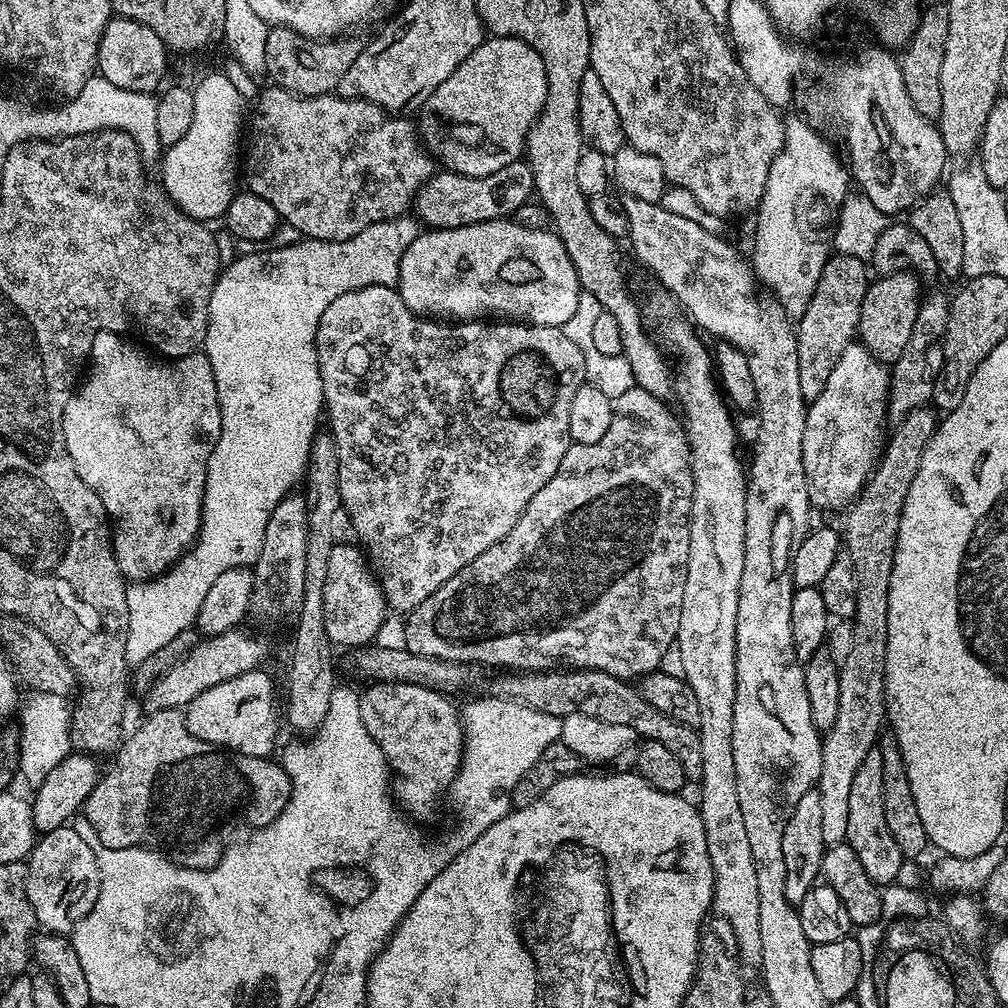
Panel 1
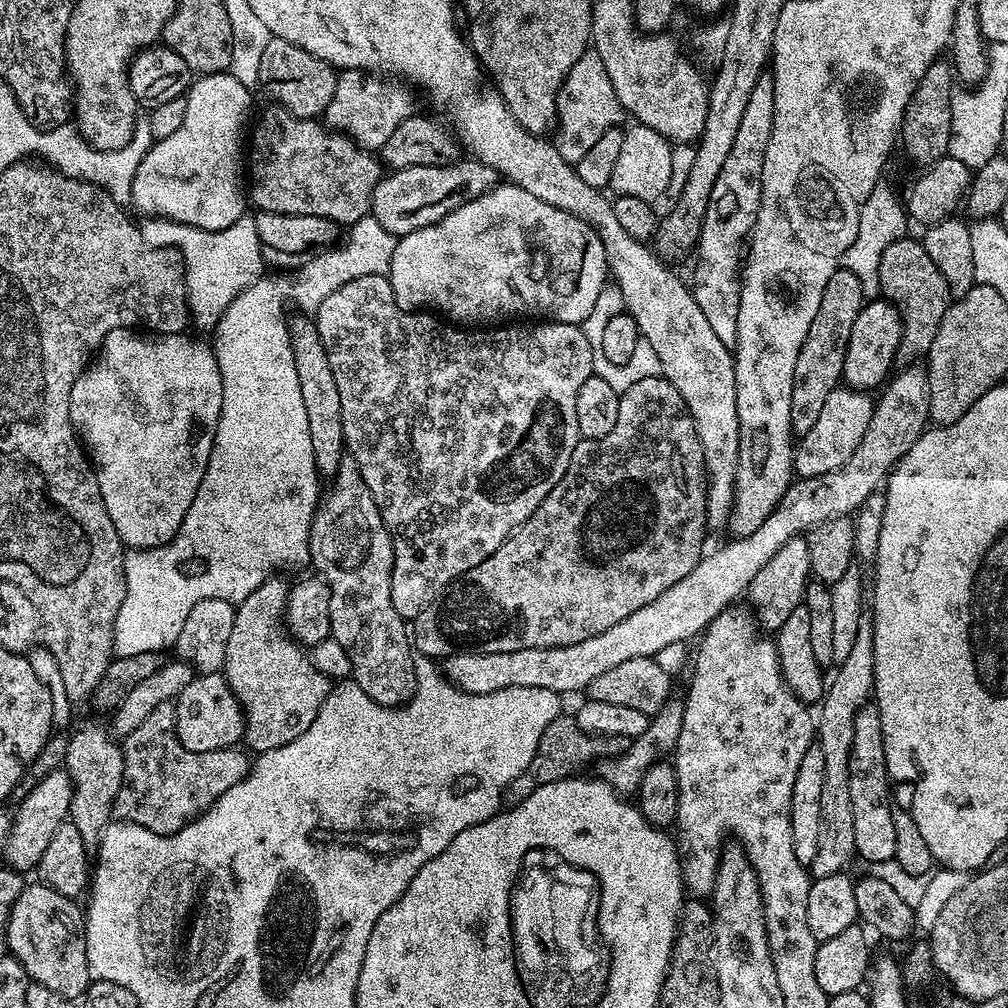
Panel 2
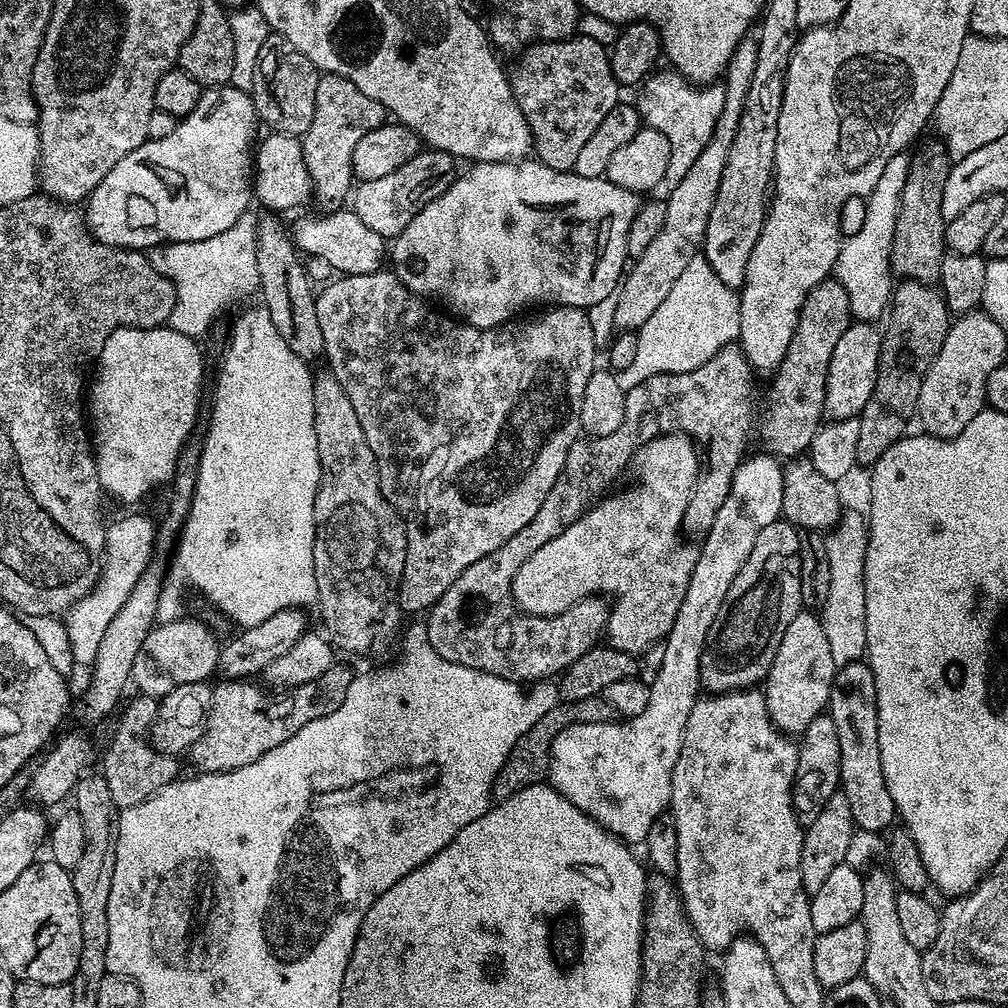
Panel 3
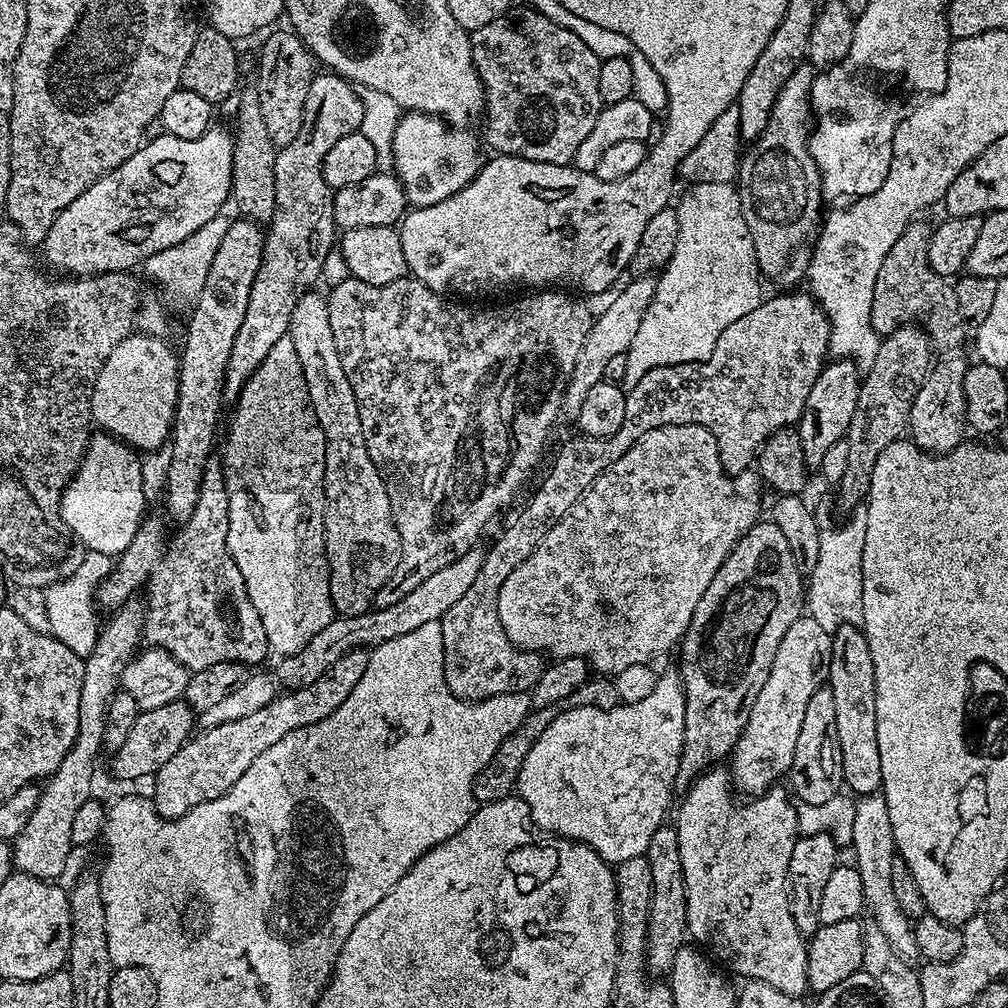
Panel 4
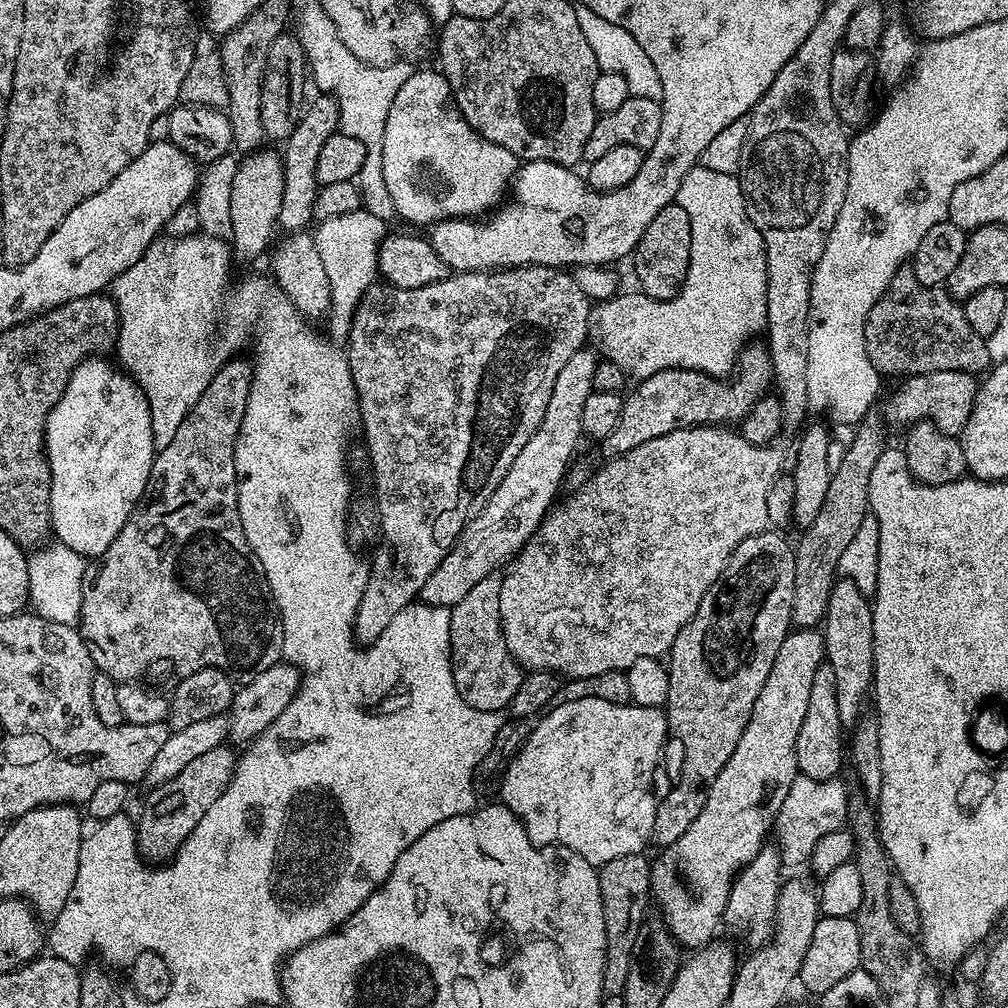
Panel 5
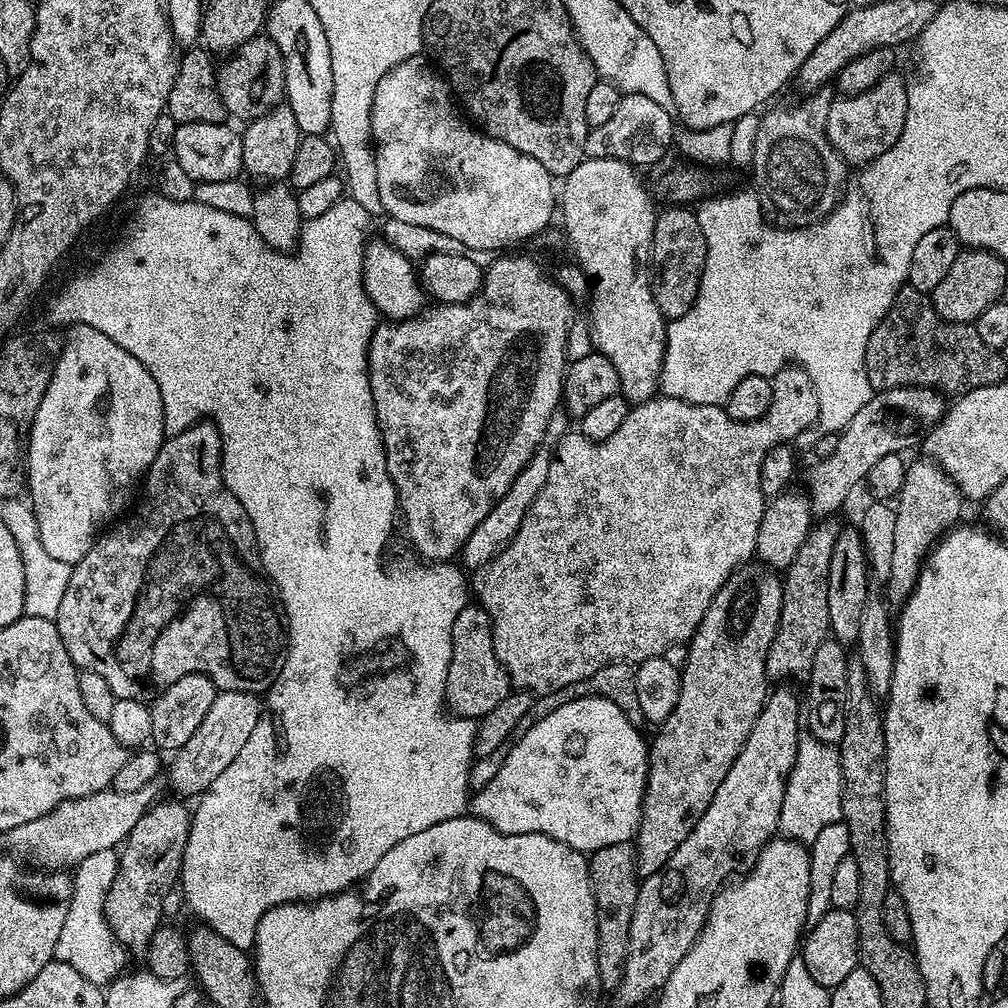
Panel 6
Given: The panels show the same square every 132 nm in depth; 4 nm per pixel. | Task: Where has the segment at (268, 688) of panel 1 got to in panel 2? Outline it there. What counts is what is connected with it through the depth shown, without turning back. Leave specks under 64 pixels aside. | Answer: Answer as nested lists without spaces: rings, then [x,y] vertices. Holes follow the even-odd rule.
[[[205,672],[197,675],[190,682],[190,686],[186,686],[186,690],[182,690],[182,694],[176,697],[174,703],[176,705],[176,737],[178,742],[182,742],[182,746],[186,746],[186,750],[213,752],[214,750],[231,748],[243,741],[244,708],[238,702],[236,695],[232,693],[228,679],[220,672]]]

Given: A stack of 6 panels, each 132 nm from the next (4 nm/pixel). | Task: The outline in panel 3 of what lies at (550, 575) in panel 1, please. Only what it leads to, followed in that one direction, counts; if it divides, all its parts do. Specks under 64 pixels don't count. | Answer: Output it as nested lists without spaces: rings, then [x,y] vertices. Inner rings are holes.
[[[731,343],[718,350],[718,354],[714,354],[714,358],[707,360],[701,368],[678,374],[658,374],[627,389],[624,393],[626,418],[622,418],[622,426],[614,430],[614,434],[576,440],[566,454],[566,462],[562,466],[562,474],[558,474],[558,482],[550,486],[546,502],[538,506],[538,514],[534,514],[534,518],[530,518],[530,522],[526,522],[526,526],[522,526],[522,530],[518,530],[514,538],[498,546],[498,550],[486,554],[486,558],[478,558],[474,566],[466,566],[466,570],[462,570],[462,574],[454,578],[452,585],[437,598],[436,603],[427,609],[426,631],[430,646],[434,646],[434,650],[442,654],[442,658],[446,658],[446,662],[482,670],[486,674],[514,680],[524,686],[537,680],[559,677],[571,664],[578,662],[582,654],[597,647],[605,635],[608,622],[609,605],[603,599],[580,600],[570,606],[570,610],[562,610],[562,614],[557,616],[530,616],[521,612],[512,598],[512,579],[518,574],[522,562],[526,562],[526,558],[534,554],[534,550],[546,546],[550,538],[558,538],[558,534],[562,534],[566,526],[570,526],[581,514],[587,512],[593,502],[601,499],[613,487],[611,484],[619,478],[620,471],[627,464],[629,467],[633,463],[642,445],[665,434],[690,436],[697,445],[702,446],[706,463],[686,506],[683,531],[693,532],[696,538],[703,537],[710,530],[710,526],[714,526],[714,518],[718,518],[718,510],[722,510],[722,502],[726,502],[726,494],[730,494],[732,475],[746,455],[744,443],[748,440],[748,427],[752,424],[752,384],[748,381],[748,372],[750,373],[750,365],[744,359],[743,348]]]

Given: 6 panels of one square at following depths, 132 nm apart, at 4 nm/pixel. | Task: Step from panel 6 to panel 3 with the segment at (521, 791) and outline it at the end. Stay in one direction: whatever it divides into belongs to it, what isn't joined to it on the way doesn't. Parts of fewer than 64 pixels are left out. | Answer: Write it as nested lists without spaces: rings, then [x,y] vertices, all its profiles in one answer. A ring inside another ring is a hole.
[[[760,450],[757,456],[745,455],[741,460],[738,470],[732,475],[730,494],[726,494],[726,502],[722,502],[722,510],[718,510],[718,518],[714,518],[714,526],[710,526],[710,530],[702,537],[690,586],[682,598],[682,606],[678,610],[674,626],[663,639],[666,656],[662,668],[650,680],[650,706],[646,706],[642,714],[629,716],[619,722],[571,724],[566,726],[566,730],[562,730],[562,734],[558,734],[558,738],[554,738],[547,783],[570,802],[574,802],[578,810],[594,818],[611,836],[618,837],[629,846],[643,845],[646,834],[650,834],[650,822],[669,811],[672,802],[672,775],[678,762],[678,754],[682,750],[686,718],[690,718],[690,710],[694,710],[702,692],[700,663],[708,631],[710,626],[714,626],[718,610],[722,610],[722,602],[726,598],[726,590],[730,590],[730,582],[738,578],[738,570],[742,570],[746,558],[750,558],[750,550],[754,550],[754,541],[758,539],[758,534],[762,534],[762,530],[766,530],[770,522],[781,519],[783,485],[784,470],[781,461],[767,451]]]

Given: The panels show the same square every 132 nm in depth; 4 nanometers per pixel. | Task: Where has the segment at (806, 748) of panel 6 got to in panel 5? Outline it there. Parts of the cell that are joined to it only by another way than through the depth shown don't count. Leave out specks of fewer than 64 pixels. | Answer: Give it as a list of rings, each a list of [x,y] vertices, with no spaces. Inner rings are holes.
[[[798,776],[791,784],[782,809],[776,816],[774,836],[777,836],[777,849],[781,863],[785,866],[807,865],[818,840],[830,832],[843,829],[848,818],[850,799],[840,780],[820,781]]]

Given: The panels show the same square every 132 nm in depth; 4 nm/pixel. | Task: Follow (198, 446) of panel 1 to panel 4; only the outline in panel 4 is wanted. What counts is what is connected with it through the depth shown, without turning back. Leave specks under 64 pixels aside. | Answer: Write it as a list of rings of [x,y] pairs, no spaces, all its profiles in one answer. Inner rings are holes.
[[[128,336],[106,358],[90,390],[92,419],[105,433],[139,450],[152,452],[169,443],[180,393],[177,353],[159,336]]]

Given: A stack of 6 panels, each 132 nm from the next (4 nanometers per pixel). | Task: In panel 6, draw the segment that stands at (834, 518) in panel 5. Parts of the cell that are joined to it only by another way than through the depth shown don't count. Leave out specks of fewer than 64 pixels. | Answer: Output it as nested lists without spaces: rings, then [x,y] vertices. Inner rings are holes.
[[[824,518],[813,523],[806,542],[802,542],[794,562],[783,577],[784,593],[782,594],[782,610],[778,618],[778,630],[766,654],[769,681],[807,681],[818,646],[823,640],[829,639],[830,606],[826,599],[828,571],[830,570],[830,554],[834,554],[834,542],[838,542],[838,534],[841,530],[841,525],[835,524],[834,521],[835,519],[832,518]]]

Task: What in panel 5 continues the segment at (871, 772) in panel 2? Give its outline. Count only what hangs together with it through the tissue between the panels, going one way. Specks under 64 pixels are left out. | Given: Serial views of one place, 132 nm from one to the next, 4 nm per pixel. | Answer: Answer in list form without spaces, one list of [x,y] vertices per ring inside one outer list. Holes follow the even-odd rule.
[[[840,578],[830,590],[830,602],[824,612],[822,621],[822,635],[824,638],[824,655],[830,670],[834,670],[834,683],[838,689],[838,718],[845,729],[852,730],[865,715],[864,703],[869,703],[870,693],[874,688],[874,618],[869,597],[862,594],[862,590],[849,580]]]

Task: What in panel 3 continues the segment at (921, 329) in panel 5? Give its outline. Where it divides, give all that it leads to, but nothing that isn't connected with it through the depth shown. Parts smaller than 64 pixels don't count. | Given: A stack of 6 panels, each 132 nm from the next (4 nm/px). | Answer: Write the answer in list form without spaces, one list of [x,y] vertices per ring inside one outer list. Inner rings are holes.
[[[943,143],[924,148],[909,163],[906,182],[900,195],[892,239],[892,271],[906,280],[936,282],[940,279],[940,264],[946,255],[945,220],[942,218],[942,186],[948,177],[950,157]]]

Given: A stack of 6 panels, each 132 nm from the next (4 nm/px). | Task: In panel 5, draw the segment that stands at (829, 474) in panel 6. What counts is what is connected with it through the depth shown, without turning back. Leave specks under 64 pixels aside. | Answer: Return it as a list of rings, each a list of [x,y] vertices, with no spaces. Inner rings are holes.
[[[934,370],[930,374],[918,374],[903,379],[900,389],[888,400],[889,425],[897,424],[901,430],[916,424],[919,420],[930,420],[948,436],[959,437],[961,430],[970,418],[974,406],[978,380],[970,372],[951,372]]]

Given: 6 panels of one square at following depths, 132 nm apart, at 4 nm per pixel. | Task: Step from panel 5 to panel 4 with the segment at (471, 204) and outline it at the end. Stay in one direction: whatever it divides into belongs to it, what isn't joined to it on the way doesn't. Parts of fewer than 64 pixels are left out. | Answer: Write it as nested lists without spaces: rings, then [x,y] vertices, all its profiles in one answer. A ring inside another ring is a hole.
[[[405,111],[394,134],[395,176],[404,188],[409,205],[434,206],[462,190],[486,163],[476,136],[464,126],[453,126],[428,112]]]

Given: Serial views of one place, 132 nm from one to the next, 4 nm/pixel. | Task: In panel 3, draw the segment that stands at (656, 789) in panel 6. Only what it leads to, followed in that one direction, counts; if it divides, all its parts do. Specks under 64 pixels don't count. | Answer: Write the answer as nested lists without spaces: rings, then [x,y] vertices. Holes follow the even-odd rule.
[[[781,518],[770,522],[770,526],[758,534],[754,550],[750,550],[750,558],[746,558],[742,570],[738,570],[738,578],[734,578],[734,582],[730,582],[730,590],[726,590],[722,610],[718,610],[702,650],[700,682],[703,691],[708,694],[742,692],[763,685],[774,662],[774,654],[778,654],[782,634],[786,634],[786,626],[794,622],[800,611],[800,532],[796,525]]]

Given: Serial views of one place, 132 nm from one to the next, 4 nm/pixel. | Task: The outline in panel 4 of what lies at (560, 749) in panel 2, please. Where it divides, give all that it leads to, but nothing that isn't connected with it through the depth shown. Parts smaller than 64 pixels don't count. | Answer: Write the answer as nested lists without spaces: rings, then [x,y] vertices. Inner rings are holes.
[[[590,678],[585,684],[578,686],[578,690],[574,690],[574,694],[570,694],[570,698],[562,698],[562,702],[558,702],[554,706],[533,708],[528,717],[520,723],[518,730],[510,733],[498,746],[498,750],[494,750],[494,758],[490,758],[490,762],[486,762],[486,766],[482,766],[482,770],[478,770],[472,783],[474,798],[480,804],[489,804],[495,800],[505,800],[507,796],[513,795],[516,779],[522,770],[522,762],[526,762],[526,754],[530,754],[530,746],[534,746],[534,742],[538,742],[538,738],[542,738],[542,730],[546,730],[546,726],[550,726],[550,722],[554,722],[554,718],[558,718],[560,712],[574,710],[578,706],[594,706],[598,710],[610,710],[619,704],[618,690],[611,679]]]

